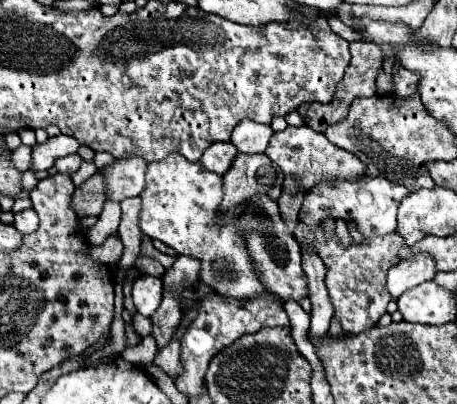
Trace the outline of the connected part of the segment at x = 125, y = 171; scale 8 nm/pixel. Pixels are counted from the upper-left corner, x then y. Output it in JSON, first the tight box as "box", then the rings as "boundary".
{"box":[99,156,147,202],"boundary":[[[121,156],[99,172],[103,172],[107,200],[121,202],[143,192],[147,162],[141,156]]]}

